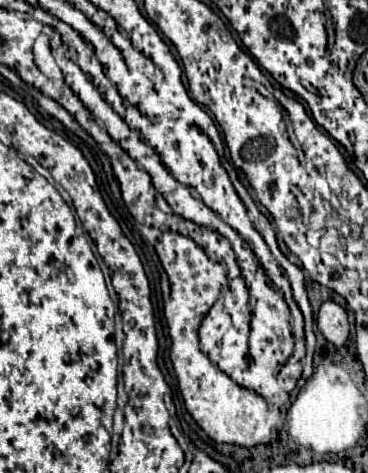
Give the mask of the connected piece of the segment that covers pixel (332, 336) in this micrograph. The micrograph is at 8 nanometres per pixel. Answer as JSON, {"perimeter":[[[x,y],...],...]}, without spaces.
{"perimeter":[[[331,300],[321,304],[317,314],[317,328],[325,336],[327,342],[331,342],[335,348],[341,348],[349,338],[347,312]]]}

